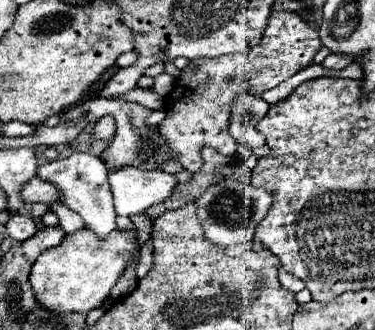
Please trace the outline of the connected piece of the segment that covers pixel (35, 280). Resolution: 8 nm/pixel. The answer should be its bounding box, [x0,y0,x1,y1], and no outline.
[30,227,140,313]

